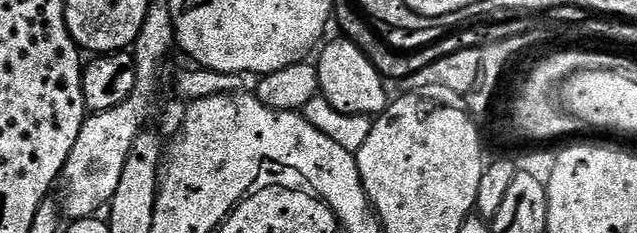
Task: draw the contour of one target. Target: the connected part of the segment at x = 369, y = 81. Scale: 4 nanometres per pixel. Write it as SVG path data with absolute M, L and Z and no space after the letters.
M337 37L326 48L323 46L317 52L316 66L318 68L318 90L321 98L332 105L332 109L340 109L340 113L349 115L368 115L377 117L386 110L388 98L386 99L387 80L382 78L376 65L352 45L352 41L345 37Z

